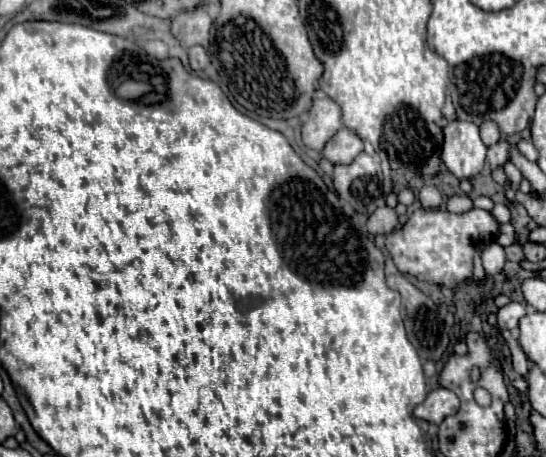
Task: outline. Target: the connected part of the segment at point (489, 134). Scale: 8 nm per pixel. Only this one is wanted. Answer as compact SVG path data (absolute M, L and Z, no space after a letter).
M486 121L486 123L480 127L480 137L482 137L482 141L484 141L486 147L496 145L496 143L502 139L496 123L492 123L492 121Z

